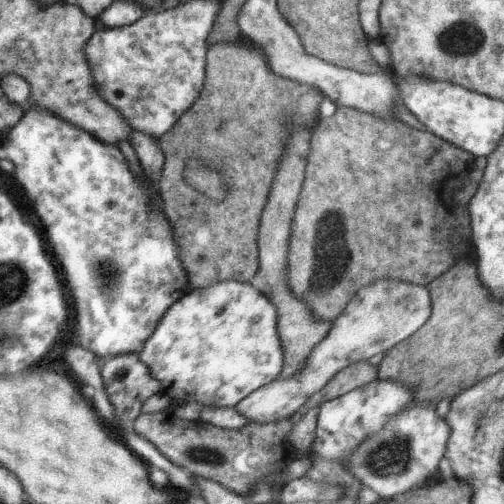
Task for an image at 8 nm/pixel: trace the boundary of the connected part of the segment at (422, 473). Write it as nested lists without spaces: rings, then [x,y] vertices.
[[[414,399],[380,433],[361,444],[349,459],[349,469],[361,483],[374,490],[381,501],[402,498],[404,494],[426,488],[428,484],[434,485],[434,480],[442,476],[442,460],[448,457],[451,432],[447,420],[437,417],[436,405],[418,405]]]

